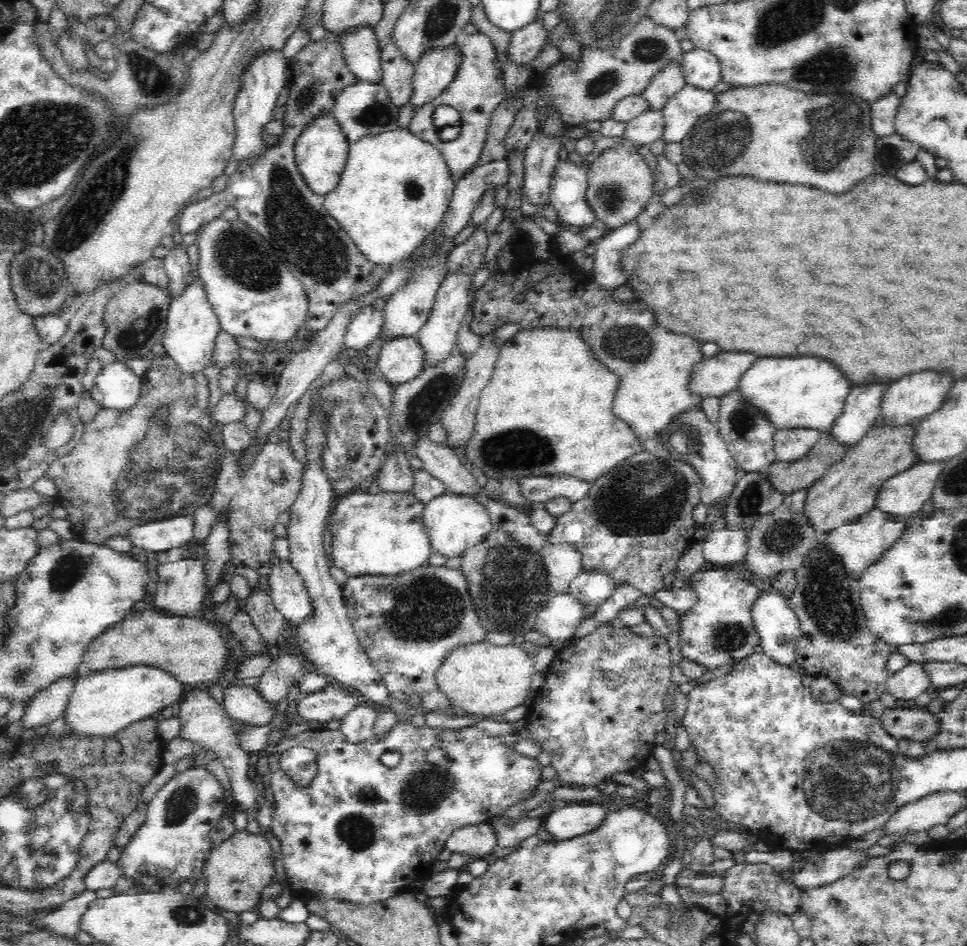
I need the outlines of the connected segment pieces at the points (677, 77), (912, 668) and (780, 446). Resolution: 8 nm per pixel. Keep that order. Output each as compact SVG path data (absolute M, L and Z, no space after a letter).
M681 59L672 60L660 72L657 72L641 92L641 97L648 103L648 110L661 112L668 100L685 85Z
M909 662L902 670L890 674L886 684L886 692L897 700L912 700L931 690L930 679L920 662Z
M796 428L774 432L773 449L775 460L794 462L806 456L821 436L820 431Z

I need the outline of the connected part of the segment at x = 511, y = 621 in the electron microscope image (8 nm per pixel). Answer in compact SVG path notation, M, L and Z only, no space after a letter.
M494 528L481 543L462 553L459 571L465 576L483 628L514 636L534 630L538 613L552 594L540 558L539 553L515 541L507 532Z

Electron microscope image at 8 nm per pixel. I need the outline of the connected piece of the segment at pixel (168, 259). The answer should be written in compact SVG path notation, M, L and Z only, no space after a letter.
M176 245L163 258L168 277L167 294L171 300L178 297L190 282L190 262L186 254L185 245Z

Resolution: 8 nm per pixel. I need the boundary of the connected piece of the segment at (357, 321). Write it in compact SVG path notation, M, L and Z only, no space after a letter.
M366 306L354 312L350 324L346 326L346 334L342 336L345 348L353 351L354 354L364 350L382 330L382 320L382 311L373 306Z

